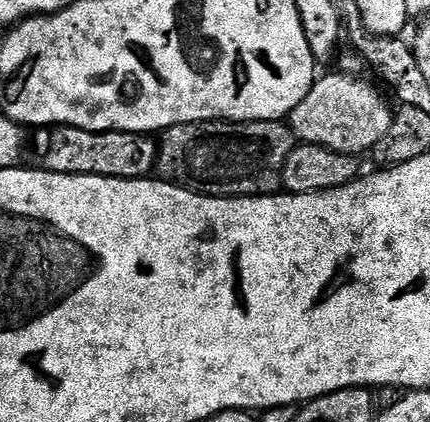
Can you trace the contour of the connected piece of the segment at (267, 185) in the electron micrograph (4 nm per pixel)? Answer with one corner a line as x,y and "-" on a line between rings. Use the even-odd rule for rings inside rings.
282,122
274,123
186,123
170,127
162,132
158,140
158,178
168,183
178,183
200,195
222,195
238,197
240,195
265,195
280,190
283,183
283,166
291,155
293,136

